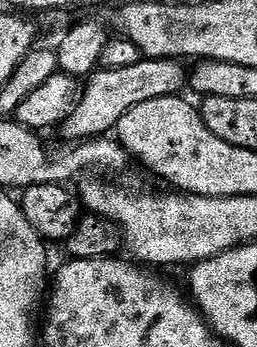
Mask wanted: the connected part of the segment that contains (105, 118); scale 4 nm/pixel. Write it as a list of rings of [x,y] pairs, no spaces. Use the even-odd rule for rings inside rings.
[[[142,59],[135,67],[119,67],[118,69],[98,68],[84,82],[81,100],[77,102],[75,111],[59,127],[59,133],[69,143],[91,141],[112,134],[117,128],[119,119],[131,111],[131,107],[139,107],[139,103],[147,103],[147,99],[163,99],[176,97],[187,85],[187,69],[177,59]]]

